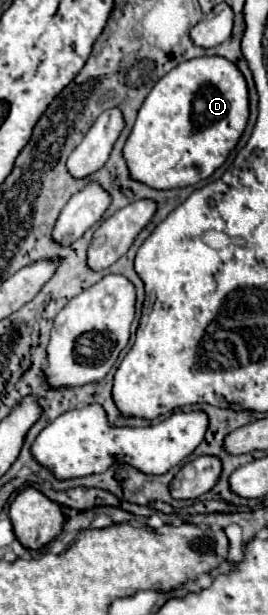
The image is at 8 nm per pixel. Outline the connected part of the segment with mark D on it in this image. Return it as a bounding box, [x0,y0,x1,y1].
[123,57,249,187]

